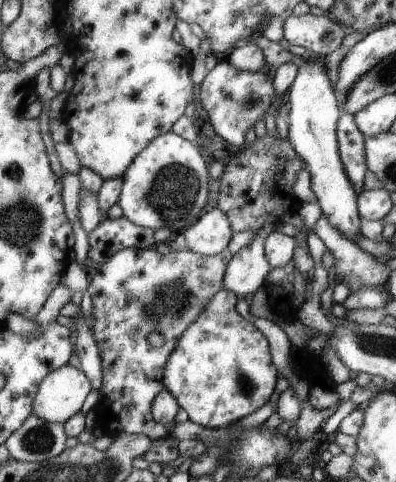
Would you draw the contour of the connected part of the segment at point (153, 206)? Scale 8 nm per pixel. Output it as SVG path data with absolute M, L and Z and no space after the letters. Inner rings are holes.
M171 131L153 138L123 174L118 202L123 215L143 228L156 230L165 227L177 235L183 234L197 222L205 208L210 187L207 170L195 143Z

